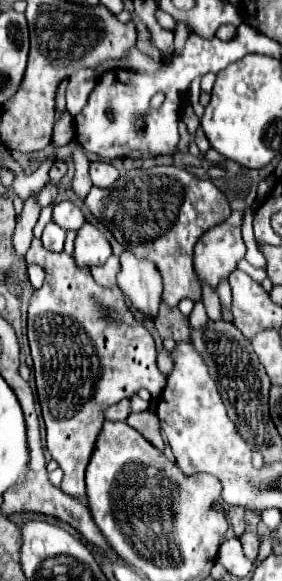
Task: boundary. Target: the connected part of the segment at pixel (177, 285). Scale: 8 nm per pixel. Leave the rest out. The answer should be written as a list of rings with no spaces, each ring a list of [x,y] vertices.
[[[154,165],[128,169],[108,189],[92,187],[84,205],[114,235],[114,239],[140,259],[150,259],[160,271],[164,293],[162,301],[176,307],[180,299],[202,297],[200,283],[192,265],[194,245],[204,231],[222,223],[230,215],[224,193],[212,183],[190,175],[178,167]]]

